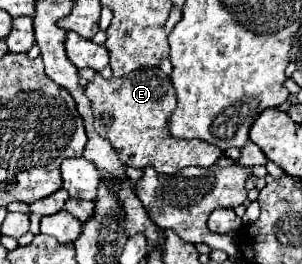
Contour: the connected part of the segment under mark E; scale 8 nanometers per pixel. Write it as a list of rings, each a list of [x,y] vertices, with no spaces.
[[[142,67],[122,79],[104,79],[102,75],[94,75],[86,85],[86,97],[92,103],[96,131],[112,143],[126,167],[144,169],[152,165],[158,173],[172,175],[188,165],[210,167],[222,155],[222,151],[210,143],[202,143],[200,139],[184,141],[168,133],[166,119],[176,107],[176,95],[170,77],[158,67]]]

